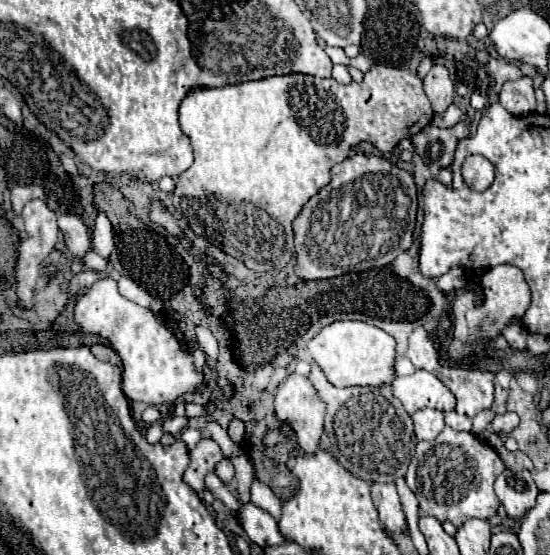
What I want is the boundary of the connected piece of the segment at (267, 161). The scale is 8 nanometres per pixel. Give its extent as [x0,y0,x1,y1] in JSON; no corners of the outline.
[173,66,433,272]

